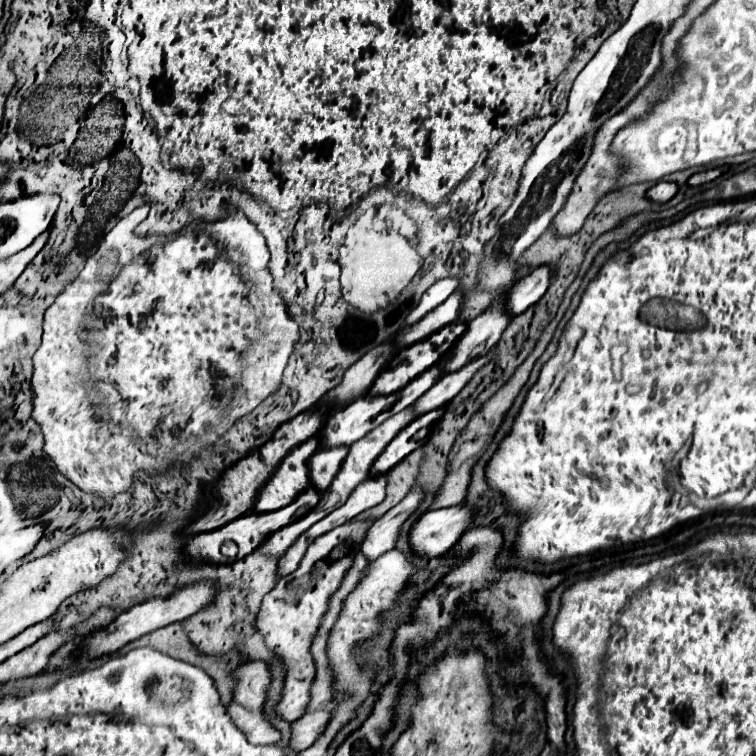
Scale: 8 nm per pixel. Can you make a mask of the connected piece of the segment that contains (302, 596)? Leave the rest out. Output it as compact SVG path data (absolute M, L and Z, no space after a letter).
M348 522L342 524L334 530L330 530L328 534L316 538L306 554L304 560L298 564L296 572L284 576L278 580L276 588L272 588L272 592L268 592L262 600L260 612L256 616L256 632L264 638L266 646L282 660L284 664L284 684L282 684L282 694L280 700L274 706L274 712L278 718L292 722L296 718L300 718L306 710L306 704L310 700L310 692L308 692L308 676L310 676L310 668L312 668L312 678L314 678L314 660L310 656L310 638L316 632L322 614L326 612L328 606L328 598L330 594L338 588L342 576L346 574L346 570L352 564L352 556L344 554L336 560L330 560L330 554L334 552L334 548L342 546L344 542L348 542L348 538L356 538L356 536L364 536L366 528L372 522Z

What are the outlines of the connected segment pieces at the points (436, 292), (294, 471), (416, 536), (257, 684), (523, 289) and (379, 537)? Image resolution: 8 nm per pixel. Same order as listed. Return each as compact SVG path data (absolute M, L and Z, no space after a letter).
M442 278L438 282L434 282L422 296L420 304L406 316L406 324L414 324L418 322L420 318L424 318L430 310L434 310L436 306L440 306L458 286L458 280L456 278Z
M318 438L306 440L300 448L294 448L280 468L276 468L276 476L260 488L260 500L256 500L254 512L274 512L278 508L288 506L306 486L308 486L308 458L318 450Z
M450 506L428 510L422 514L408 532L408 544L420 558L442 556L458 542L476 512L468 506Z
M244 662L244 664L238 664L234 668L232 676L234 676L234 696L232 696L232 702L226 706L230 720L240 728L240 732L246 734L248 740L254 740L256 744L258 742L260 744L274 744L280 738L280 734L262 716L264 692L266 692L268 682L270 682L268 666L264 662Z
M540 266L532 272L528 272L528 276L524 276L524 280L520 280L520 284L512 284L510 288L506 288L510 292L508 312L512 312L512 316L518 316L528 306L536 304L542 298L542 294L546 292L546 288L550 286L550 276L552 276L552 268Z
M414 488L404 500L400 500L394 508L390 508L386 514L374 520L372 528L368 528L368 536L364 536L364 544L360 544L360 552L364 552L368 562L376 560L378 556L394 548L396 534L402 522L418 508L420 500L422 500L422 492Z

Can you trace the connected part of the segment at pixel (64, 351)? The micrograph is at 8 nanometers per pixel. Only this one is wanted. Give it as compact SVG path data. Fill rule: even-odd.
M148 204L138 206L128 216L124 216L110 232L104 234L104 238L98 244L98 250L92 256L88 256L86 266L80 272L80 276L46 310L42 346L34 354L34 376L32 376L34 412L32 412L32 416L42 426L42 432L46 438L44 452L56 462L56 468L84 492L92 492L100 498L110 498L118 492L126 492L132 486L132 478L138 470L146 470L146 472L154 474L154 472L166 472L166 466L170 466L174 462L188 462L194 454L200 452L200 448L216 442L216 430L218 430L218 436L222 436L240 416L254 410L264 398L268 398L278 388L282 370L286 366L286 358L290 356L292 344L298 336L296 322L286 316L282 300L280 300L278 292L274 290L272 276L266 270L270 252L266 248L264 236L234 206L226 206L226 208L232 214L228 214L224 220L218 220L214 224L204 224L204 228L200 224L190 224L188 228L180 230L178 234L140 238L134 234L134 228L148 216L150 206ZM222 276L226 276L224 282L220 280ZM88 344L92 344L92 348L94 348L92 354L94 354L96 362L90 368L88 382L86 382L84 368L88 368Z

